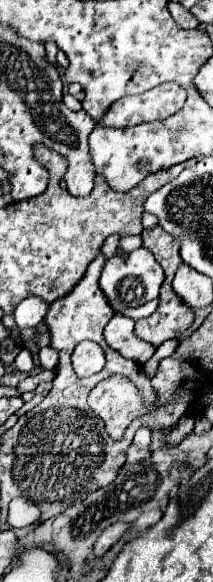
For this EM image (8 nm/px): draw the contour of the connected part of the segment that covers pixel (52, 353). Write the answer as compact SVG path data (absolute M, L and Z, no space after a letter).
M43 347L39 351L39 361L41 361L43 369L53 369L57 365L57 351L53 347Z

